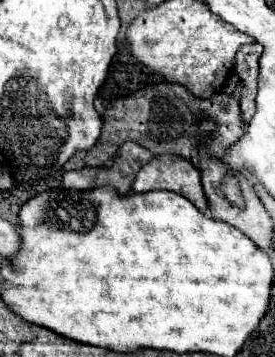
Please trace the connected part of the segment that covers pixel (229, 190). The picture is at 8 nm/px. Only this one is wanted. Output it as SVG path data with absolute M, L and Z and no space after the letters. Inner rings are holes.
M228 175L226 179L224 179L224 195L226 195L226 199L230 201L230 203L234 203L234 205L238 205L240 209L244 207L244 201L242 201L242 195L240 195L240 187L238 187L238 181L232 177L232 175Z

